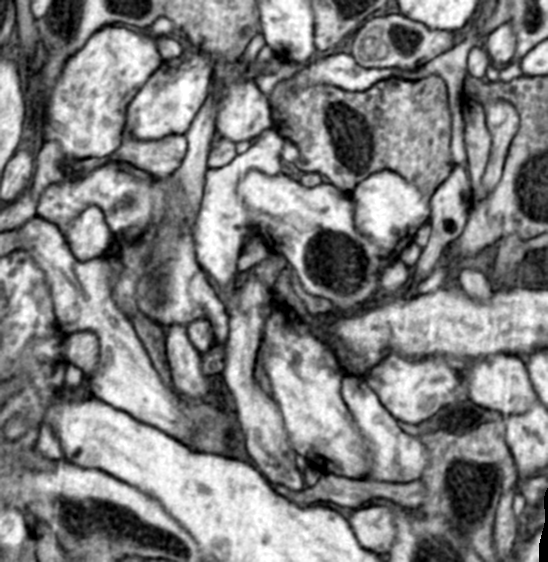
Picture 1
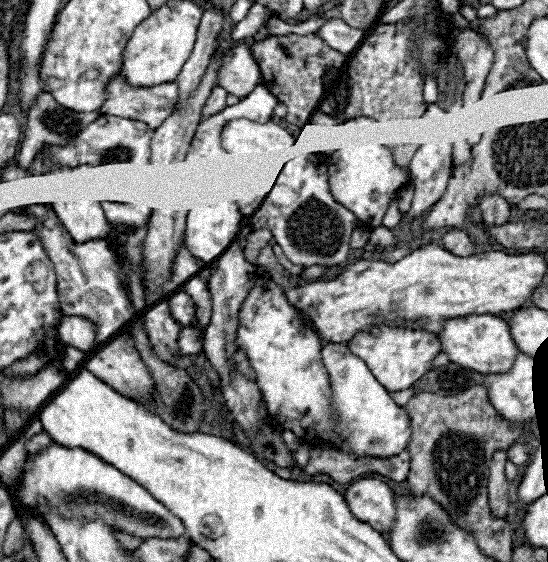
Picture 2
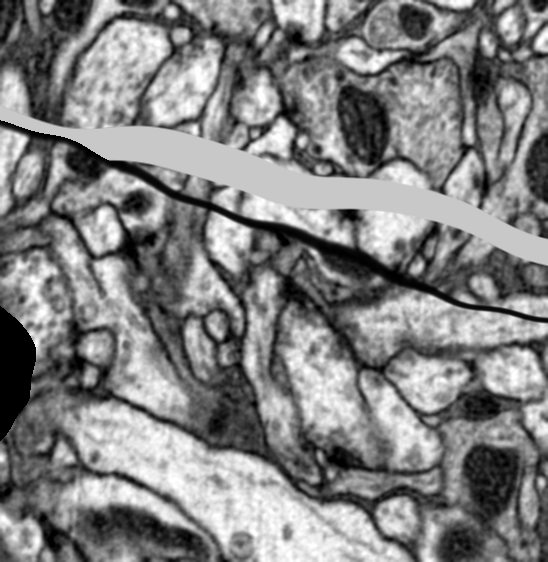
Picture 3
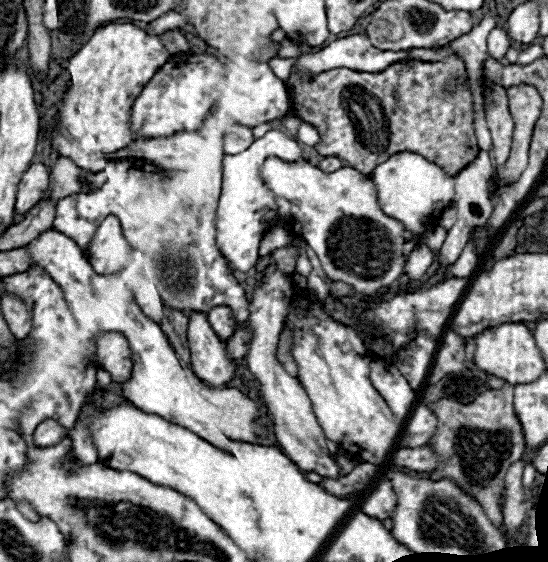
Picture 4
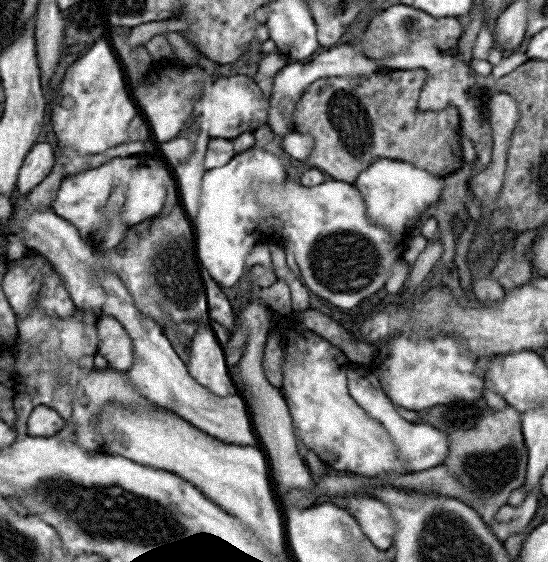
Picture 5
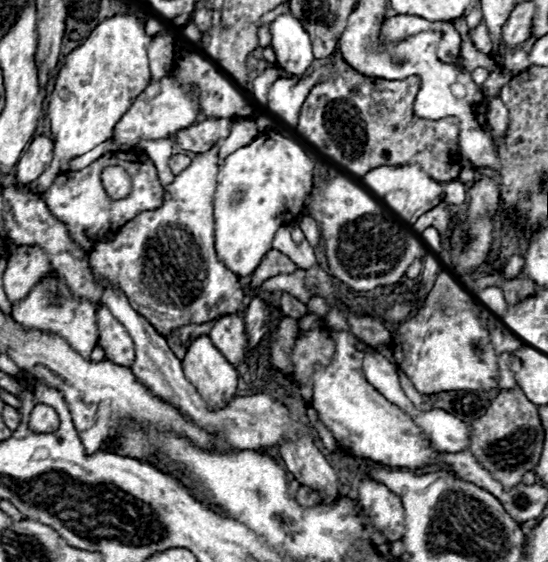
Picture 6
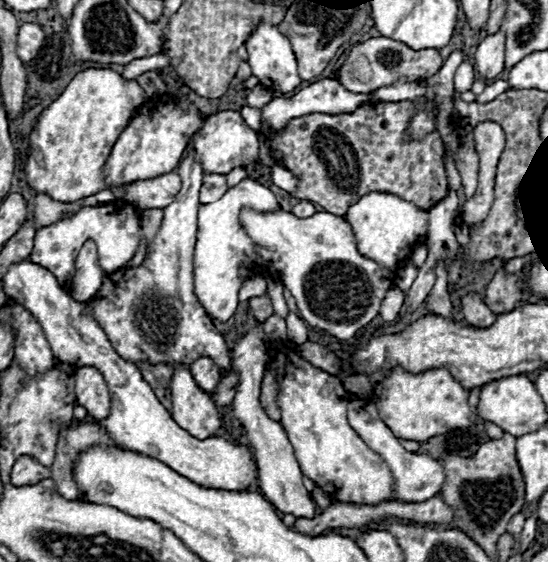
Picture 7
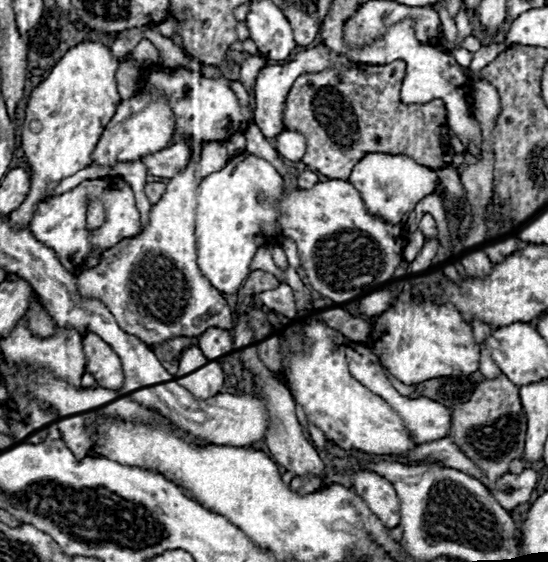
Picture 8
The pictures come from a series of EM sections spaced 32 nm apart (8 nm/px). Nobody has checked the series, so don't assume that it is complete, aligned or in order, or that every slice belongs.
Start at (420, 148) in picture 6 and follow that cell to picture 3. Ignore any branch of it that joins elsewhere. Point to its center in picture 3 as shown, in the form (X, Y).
(416, 112)

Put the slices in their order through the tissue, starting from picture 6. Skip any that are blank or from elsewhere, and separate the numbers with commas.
6, 8, 5, 7, 4, 1, 3, 2

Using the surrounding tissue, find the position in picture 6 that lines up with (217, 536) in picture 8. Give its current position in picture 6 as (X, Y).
(223, 535)

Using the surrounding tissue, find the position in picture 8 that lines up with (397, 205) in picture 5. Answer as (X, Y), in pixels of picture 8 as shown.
(392, 200)

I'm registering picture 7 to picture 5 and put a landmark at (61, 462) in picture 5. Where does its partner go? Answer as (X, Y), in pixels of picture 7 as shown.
(46, 510)

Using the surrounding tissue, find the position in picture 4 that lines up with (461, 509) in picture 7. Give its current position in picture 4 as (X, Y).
(457, 457)

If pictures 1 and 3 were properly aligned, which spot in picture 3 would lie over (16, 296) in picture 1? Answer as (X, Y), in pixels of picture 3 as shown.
(31, 295)

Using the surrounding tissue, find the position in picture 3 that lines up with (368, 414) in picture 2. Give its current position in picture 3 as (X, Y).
(400, 435)

